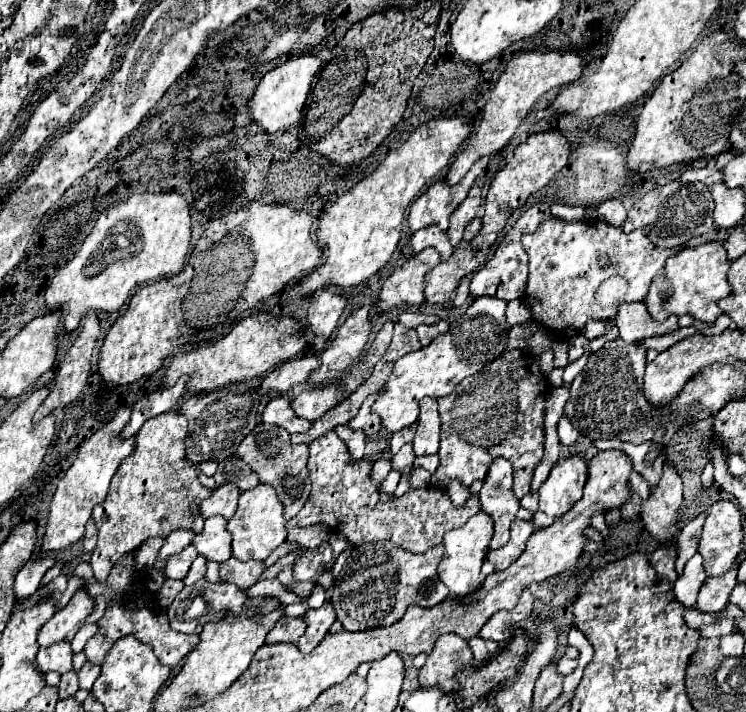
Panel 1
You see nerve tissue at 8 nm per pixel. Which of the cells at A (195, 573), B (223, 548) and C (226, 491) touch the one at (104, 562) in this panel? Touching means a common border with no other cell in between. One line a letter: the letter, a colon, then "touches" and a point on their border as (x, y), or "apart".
A: apart
B: touches (203, 527)
C: touches (204, 501)

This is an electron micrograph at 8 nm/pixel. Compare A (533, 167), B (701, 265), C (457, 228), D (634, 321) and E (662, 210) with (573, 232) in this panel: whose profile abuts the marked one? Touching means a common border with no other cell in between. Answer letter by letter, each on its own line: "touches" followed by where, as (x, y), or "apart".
A: apart
B: touches (663, 269)
C: apart
D: touches (624, 303)
E: touches (648, 238)

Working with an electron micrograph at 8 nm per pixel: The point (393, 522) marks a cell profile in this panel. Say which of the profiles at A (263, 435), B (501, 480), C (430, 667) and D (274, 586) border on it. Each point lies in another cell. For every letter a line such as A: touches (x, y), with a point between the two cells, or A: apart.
A: touches (310, 485)
B: touches (479, 501)
C: apart
D: apart

